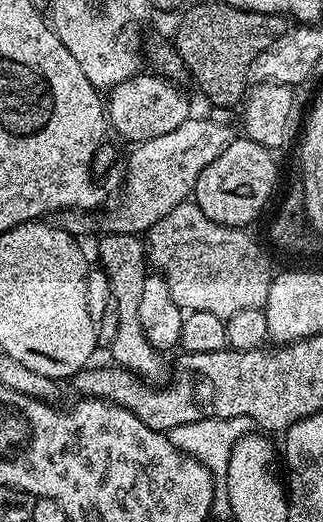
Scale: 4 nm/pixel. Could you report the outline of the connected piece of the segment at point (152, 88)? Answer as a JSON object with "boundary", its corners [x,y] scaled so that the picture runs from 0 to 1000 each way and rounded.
{"boundary":[[[433,140],[375,155],[341,169],[325,190],[325,218],[350,251],[384,259],[396,276],[427,278],[449,270],[474,270],[474,262],[498,262],[508,255],[536,255],[570,232],[594,226],[591,197],[579,182],[533,153],[486,140]]]}

